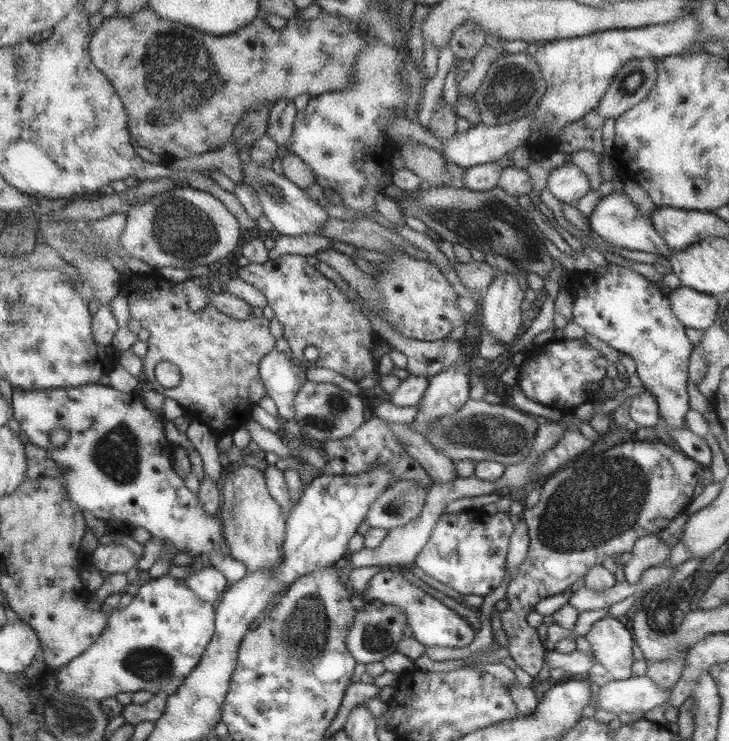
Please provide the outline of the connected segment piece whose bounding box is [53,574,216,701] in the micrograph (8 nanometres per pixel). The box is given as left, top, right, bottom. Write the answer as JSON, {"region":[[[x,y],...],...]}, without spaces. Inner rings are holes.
{"region":[[[166,574],[141,582],[132,602],[109,612],[108,628],[80,656],[54,668],[57,690],[91,701],[120,692],[174,694],[212,640],[215,609],[216,604],[198,598],[182,578]]]}

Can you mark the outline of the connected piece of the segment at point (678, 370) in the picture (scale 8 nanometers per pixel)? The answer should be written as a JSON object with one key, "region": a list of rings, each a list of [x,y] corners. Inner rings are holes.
{"region":[[[606,262],[606,272],[608,274],[604,275],[589,273],[592,280],[584,280],[584,274],[580,274],[580,282],[574,282],[574,292],[578,294],[574,302],[572,321],[580,325],[587,334],[597,337],[634,359],[637,366],[636,374],[646,390],[655,396],[661,420],[668,426],[668,432],[686,427],[685,415],[690,410],[686,385],[689,379],[689,360],[695,348],[686,335],[686,327],[672,314],[670,302],[666,298],[667,293],[663,288],[652,283],[644,275],[626,266],[618,266],[614,262]]]}

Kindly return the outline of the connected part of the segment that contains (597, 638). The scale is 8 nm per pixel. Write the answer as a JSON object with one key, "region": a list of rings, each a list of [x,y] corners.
{"region":[[[607,615],[591,626],[586,639],[591,645],[597,662],[604,666],[610,678],[613,680],[628,680],[633,677],[632,665],[636,660],[632,655],[632,646],[634,646],[635,635],[627,620],[615,619],[612,615]]]}

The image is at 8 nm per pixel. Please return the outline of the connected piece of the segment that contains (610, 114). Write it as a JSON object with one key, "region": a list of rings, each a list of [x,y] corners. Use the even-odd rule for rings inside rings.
{"region":[[[648,57],[629,61],[614,75],[595,110],[605,119],[617,119],[624,111],[647,97],[656,76],[658,58]]]}

